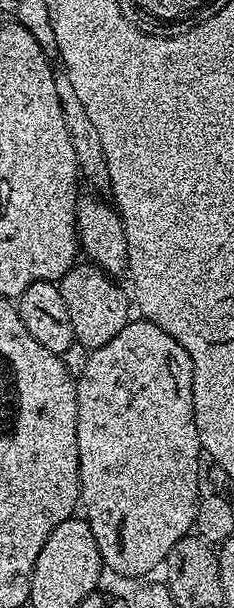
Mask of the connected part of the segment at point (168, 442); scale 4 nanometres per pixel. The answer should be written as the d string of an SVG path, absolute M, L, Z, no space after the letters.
M123 333L112 337L112 341L108 341L108 345L103 347L95 347L88 357L88 365L84 365L84 373L77 376L76 386L78 389L78 420L76 421L76 441L78 442L78 485L80 488L80 507L84 512L84 518L90 524L92 529L92 537L96 537L96 545L98 552L102 558L103 564L107 568L110 567L118 575L146 575L154 566L161 564L165 560L166 555L172 549L172 545L176 545L176 541L180 541L185 535L191 534L194 525L194 511L198 507L200 498L200 490L198 491L198 455L203 454L202 442L198 439L198 430L196 429L196 421L194 420L194 370L192 369L192 361L189 353L181 349L173 349L174 351L150 351L150 339L146 335L130 335L131 333Z

